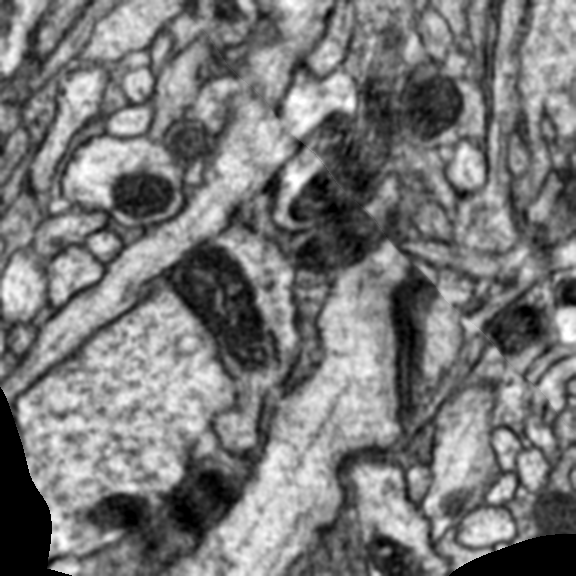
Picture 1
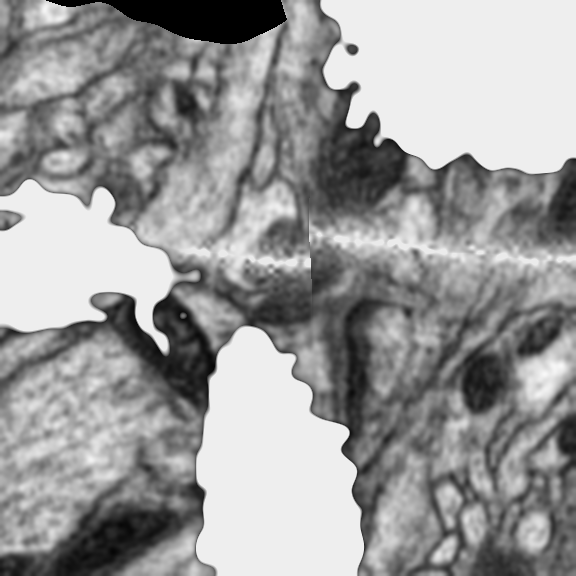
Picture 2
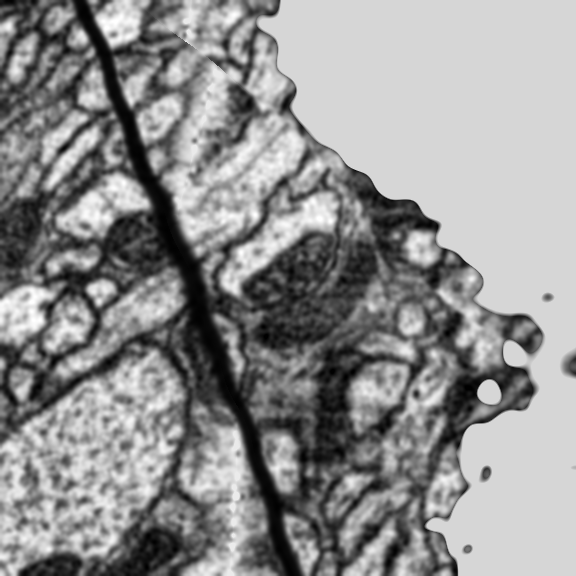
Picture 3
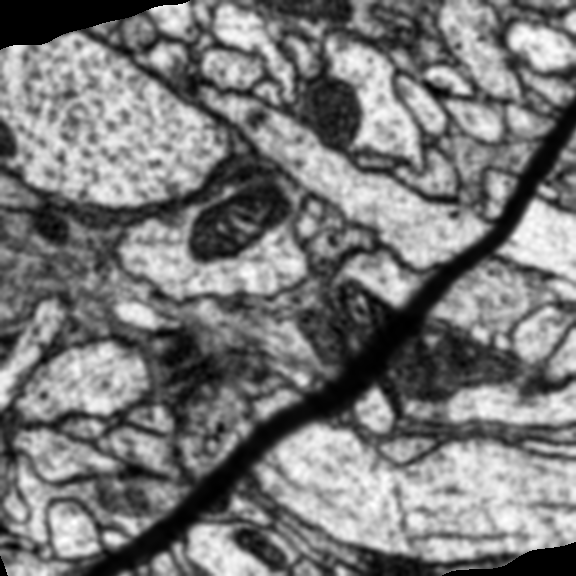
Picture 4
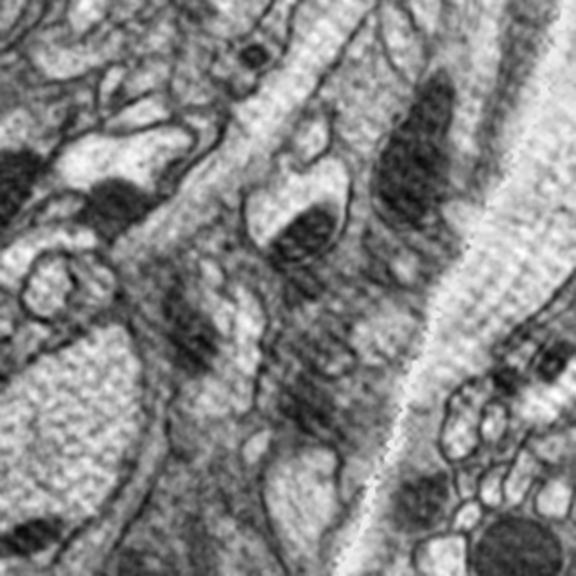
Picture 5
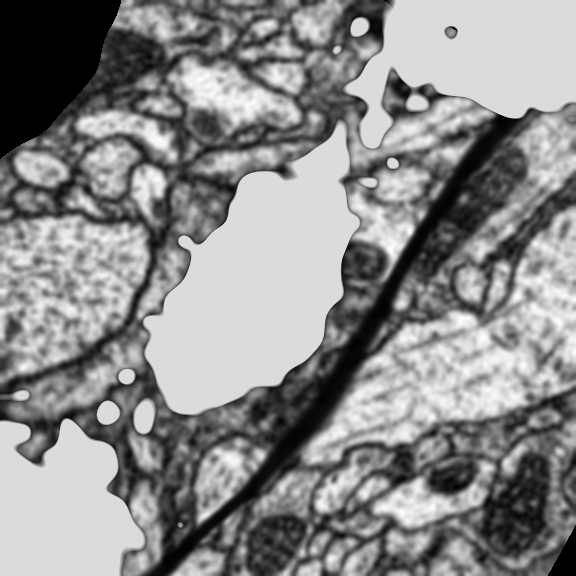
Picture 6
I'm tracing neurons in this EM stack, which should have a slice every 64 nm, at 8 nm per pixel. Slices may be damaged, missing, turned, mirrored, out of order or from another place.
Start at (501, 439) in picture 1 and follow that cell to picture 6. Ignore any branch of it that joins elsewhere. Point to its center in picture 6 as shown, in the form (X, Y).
(320, 541)

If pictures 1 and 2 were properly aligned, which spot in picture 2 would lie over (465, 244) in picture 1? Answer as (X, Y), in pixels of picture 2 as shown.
(439, 290)

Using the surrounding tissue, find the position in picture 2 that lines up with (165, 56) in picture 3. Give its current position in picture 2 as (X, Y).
(95, 39)

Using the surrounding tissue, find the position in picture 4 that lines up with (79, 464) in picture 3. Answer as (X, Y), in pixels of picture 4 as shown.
(105, 129)

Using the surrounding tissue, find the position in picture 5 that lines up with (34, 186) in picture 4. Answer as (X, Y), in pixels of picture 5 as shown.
(105, 510)

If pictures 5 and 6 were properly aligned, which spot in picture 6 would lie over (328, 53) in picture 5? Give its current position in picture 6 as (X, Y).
(473, 120)

